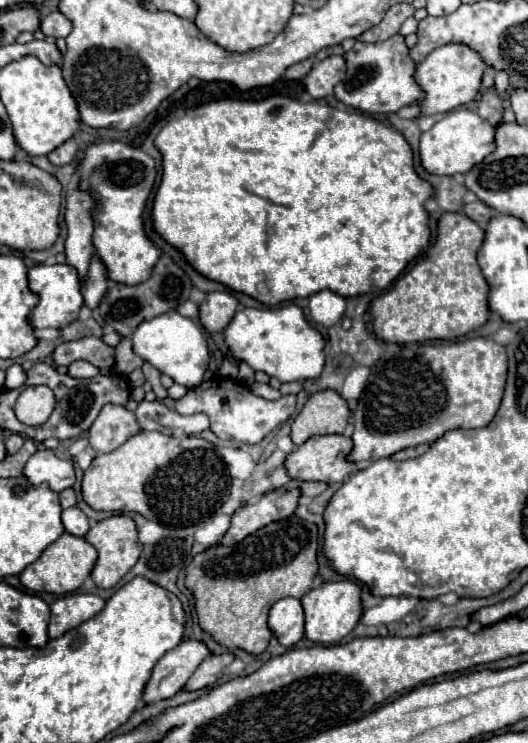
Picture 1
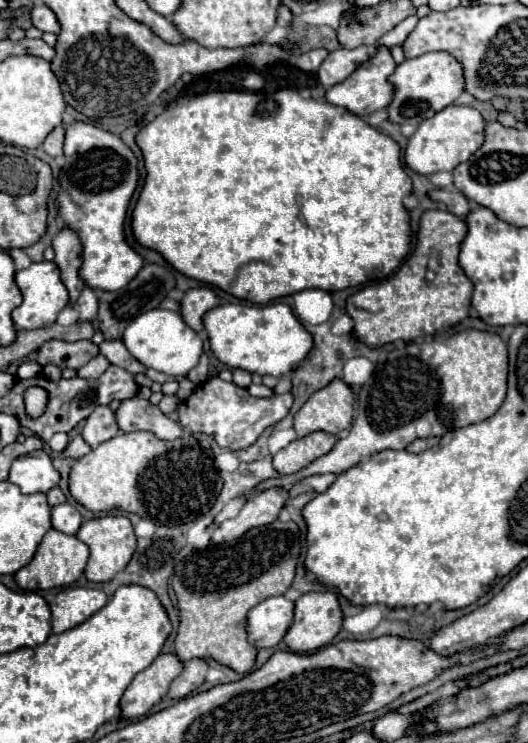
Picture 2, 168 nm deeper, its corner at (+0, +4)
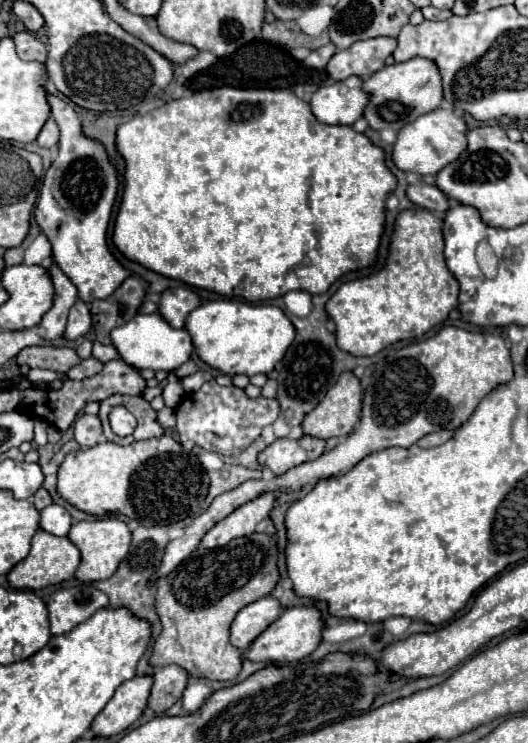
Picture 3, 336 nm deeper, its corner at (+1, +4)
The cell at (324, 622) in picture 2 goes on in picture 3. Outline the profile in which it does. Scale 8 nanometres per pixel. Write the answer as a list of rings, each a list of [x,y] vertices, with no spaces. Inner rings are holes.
[[[314,605],[308,607],[288,607],[282,611],[280,619],[272,623],[248,649],[244,657],[252,661],[266,661],[266,663],[294,663],[310,655],[322,641],[322,631],[324,631],[324,621],[322,621],[322,611]]]

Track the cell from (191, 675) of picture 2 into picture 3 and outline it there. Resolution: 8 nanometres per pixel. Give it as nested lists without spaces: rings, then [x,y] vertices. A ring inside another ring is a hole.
[[[166,665],[158,669],[154,673],[154,685],[148,707],[152,707],[156,713],[170,709],[178,699],[182,699],[188,679],[190,679],[188,671],[178,665]]]

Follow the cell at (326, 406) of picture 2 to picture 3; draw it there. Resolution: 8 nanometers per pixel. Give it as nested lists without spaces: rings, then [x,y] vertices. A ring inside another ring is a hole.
[[[342,373],[336,385],[324,399],[304,417],[302,429],[306,435],[330,439],[346,437],[360,419],[362,387],[352,373]]]

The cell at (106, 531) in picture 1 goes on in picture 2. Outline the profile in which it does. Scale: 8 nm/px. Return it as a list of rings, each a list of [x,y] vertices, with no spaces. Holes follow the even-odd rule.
[[[107,515],[107,517],[99,517],[99,519],[91,519],[91,521],[85,521],[79,531],[77,531],[77,539],[83,541],[91,555],[89,555],[89,561],[85,565],[85,577],[93,583],[105,583],[105,581],[111,581],[115,573],[123,571],[125,565],[129,563],[133,551],[135,551],[135,545],[137,545],[137,539],[135,539],[135,533],[133,533],[133,525],[127,517],[123,515]]]

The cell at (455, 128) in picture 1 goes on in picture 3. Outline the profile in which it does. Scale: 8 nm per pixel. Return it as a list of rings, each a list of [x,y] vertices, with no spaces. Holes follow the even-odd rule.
[[[436,109],[420,119],[408,123],[398,131],[398,139],[394,143],[392,161],[402,171],[416,171],[420,175],[436,175],[448,163],[456,161],[468,147],[466,139],[468,127],[462,117],[458,117],[452,109]]]

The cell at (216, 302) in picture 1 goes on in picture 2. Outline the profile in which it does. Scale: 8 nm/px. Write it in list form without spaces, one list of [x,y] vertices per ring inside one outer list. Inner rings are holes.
[[[199,287],[199,289],[189,289],[181,303],[181,317],[189,327],[193,327],[197,333],[203,329],[203,315],[217,305],[217,295],[209,287]]]

